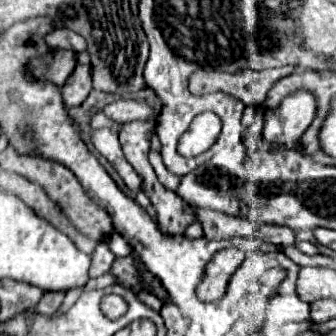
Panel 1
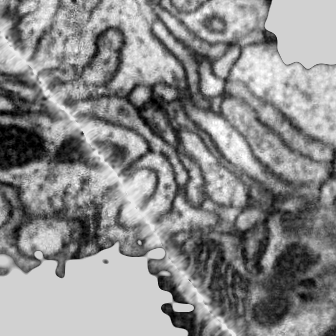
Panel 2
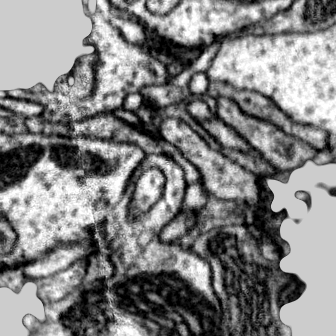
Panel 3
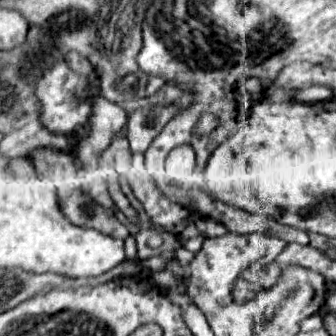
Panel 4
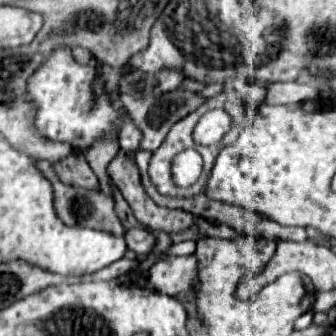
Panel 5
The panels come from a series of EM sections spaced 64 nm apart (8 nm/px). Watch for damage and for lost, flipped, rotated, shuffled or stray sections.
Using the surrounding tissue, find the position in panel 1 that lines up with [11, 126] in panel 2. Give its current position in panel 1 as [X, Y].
[327, 219]

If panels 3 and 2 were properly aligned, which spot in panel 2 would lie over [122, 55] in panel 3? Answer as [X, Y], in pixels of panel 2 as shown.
[139, 44]

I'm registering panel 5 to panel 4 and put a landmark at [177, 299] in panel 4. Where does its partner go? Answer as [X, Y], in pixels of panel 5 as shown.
[170, 299]

